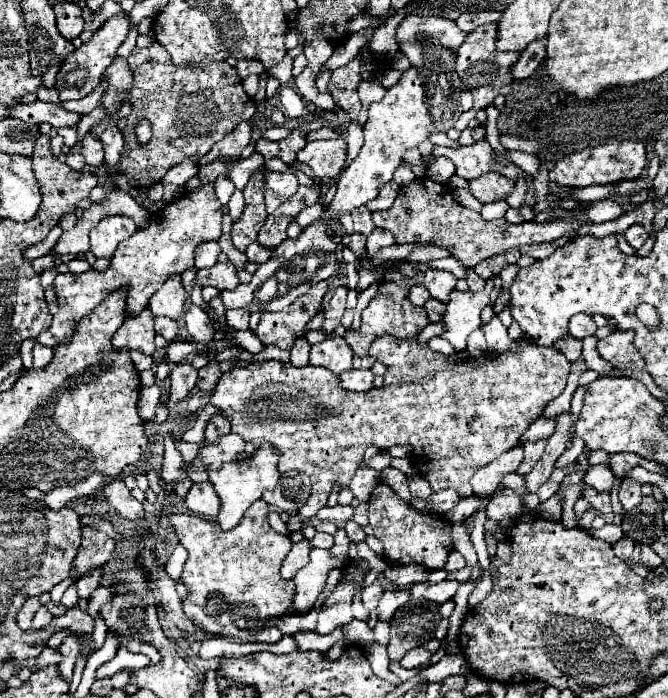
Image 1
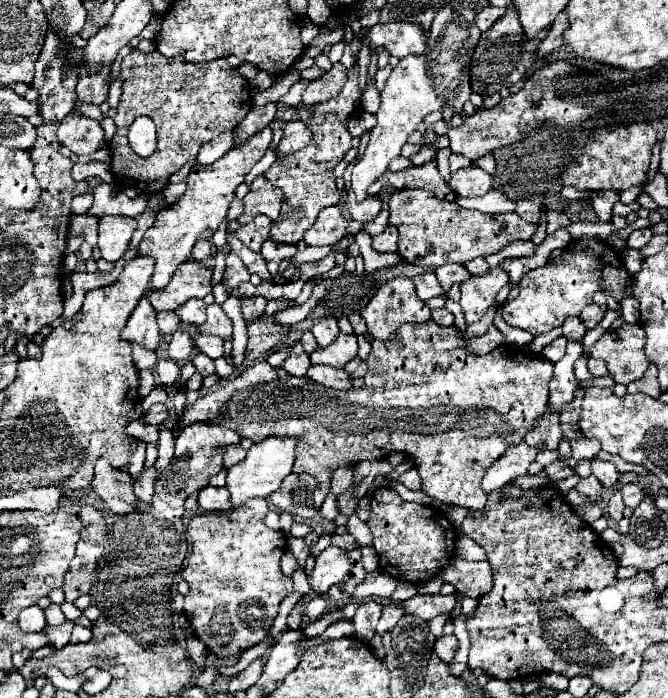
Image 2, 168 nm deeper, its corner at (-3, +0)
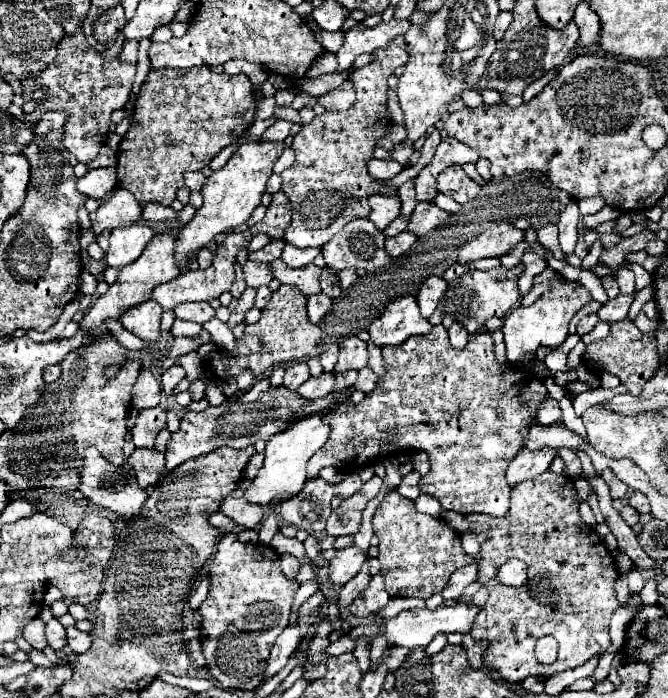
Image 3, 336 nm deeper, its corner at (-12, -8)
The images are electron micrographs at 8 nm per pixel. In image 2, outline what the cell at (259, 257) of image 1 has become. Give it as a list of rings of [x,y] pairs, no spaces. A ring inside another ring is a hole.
[[[267,240],[267,242],[263,244],[261,254],[265,256],[267,268],[271,270],[271,274],[277,274],[279,264],[281,264],[283,260],[289,260],[289,258],[293,258],[293,256],[297,254],[297,246],[293,246],[293,244],[275,244],[273,240]]]

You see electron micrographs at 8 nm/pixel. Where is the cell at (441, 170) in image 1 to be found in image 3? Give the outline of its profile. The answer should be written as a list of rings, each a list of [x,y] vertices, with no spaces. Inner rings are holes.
[[[448,136],[448,138],[444,138],[438,144],[438,150],[436,150],[430,166],[438,172],[438,170],[446,168],[448,164],[460,164],[460,162],[476,164],[478,162],[478,154],[472,148],[468,148],[466,144],[460,144],[458,140]]]

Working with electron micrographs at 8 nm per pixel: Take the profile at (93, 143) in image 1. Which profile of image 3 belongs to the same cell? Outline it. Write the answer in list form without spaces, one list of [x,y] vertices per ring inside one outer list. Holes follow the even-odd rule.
[[[127,40],[120,54],[112,60],[104,60],[90,44],[62,44],[56,58],[36,80],[22,84],[24,88],[24,112],[34,116],[34,108],[44,110],[66,110],[68,122],[64,124],[64,146],[72,152],[78,162],[92,162],[100,148],[106,144],[110,114],[120,110],[132,90],[136,60],[138,60],[139,42]]]

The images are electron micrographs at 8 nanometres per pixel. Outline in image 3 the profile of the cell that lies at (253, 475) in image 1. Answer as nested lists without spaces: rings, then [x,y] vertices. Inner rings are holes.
[[[322,412],[320,414],[312,414],[304,420],[294,422],[292,426],[288,426],[284,432],[272,436],[266,442],[266,450],[264,450],[264,464],[258,470],[256,478],[252,478],[250,486],[244,492],[244,500],[248,500],[250,504],[260,504],[260,506],[268,506],[276,496],[280,494],[292,494],[296,496],[304,482],[306,482],[306,462],[310,460],[310,456],[324,446],[324,442],[328,440],[330,428],[322,422]]]

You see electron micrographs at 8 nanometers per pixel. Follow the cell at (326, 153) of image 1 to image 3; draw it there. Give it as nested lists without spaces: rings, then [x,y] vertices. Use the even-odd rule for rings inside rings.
[[[372,158],[370,164],[368,164],[368,174],[374,176],[374,178],[378,178],[378,180],[388,180],[388,178],[394,178],[396,174],[400,174],[402,168],[404,168],[404,166],[398,164],[398,162],[392,162],[392,164],[388,166],[386,162]]]

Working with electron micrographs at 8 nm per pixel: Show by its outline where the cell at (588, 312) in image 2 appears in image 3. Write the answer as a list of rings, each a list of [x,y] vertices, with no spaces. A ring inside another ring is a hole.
[[[620,294],[620,296],[614,298],[614,300],[608,300],[608,302],[598,310],[598,318],[600,318],[602,322],[606,322],[606,324],[614,324],[614,322],[624,320],[626,314],[628,314],[628,308],[630,308],[630,304],[632,304],[632,300],[634,300],[634,296],[624,296],[624,294]]]

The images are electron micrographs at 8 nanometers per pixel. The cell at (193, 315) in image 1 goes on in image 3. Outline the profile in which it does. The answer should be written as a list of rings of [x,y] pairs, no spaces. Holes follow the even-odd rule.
[[[188,302],[188,304],[176,306],[174,314],[176,314],[176,318],[186,320],[186,322],[206,324],[208,320],[214,318],[214,308],[208,302]]]

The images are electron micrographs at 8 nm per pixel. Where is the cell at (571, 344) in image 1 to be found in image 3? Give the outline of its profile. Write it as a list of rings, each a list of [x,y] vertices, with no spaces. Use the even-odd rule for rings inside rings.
[[[596,314],[584,316],[584,318],[578,322],[578,326],[576,326],[576,332],[578,332],[578,336],[584,336],[584,334],[592,332],[596,324],[598,324],[598,320],[596,320]]]

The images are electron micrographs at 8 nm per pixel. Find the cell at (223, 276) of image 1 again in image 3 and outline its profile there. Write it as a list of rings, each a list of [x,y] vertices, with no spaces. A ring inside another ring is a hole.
[[[246,260],[244,276],[246,276],[246,284],[252,288],[266,286],[272,280],[272,272],[268,272],[268,264],[256,264],[254,260]]]

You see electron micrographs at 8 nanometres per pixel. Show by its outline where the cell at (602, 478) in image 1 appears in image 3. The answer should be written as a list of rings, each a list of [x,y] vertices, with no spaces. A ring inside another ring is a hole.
[[[604,470],[602,472],[602,480],[608,484],[612,498],[624,498],[628,494],[628,486],[612,470]]]

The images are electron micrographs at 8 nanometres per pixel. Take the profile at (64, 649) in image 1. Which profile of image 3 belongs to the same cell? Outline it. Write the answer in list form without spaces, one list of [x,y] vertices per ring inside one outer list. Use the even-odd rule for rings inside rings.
[[[66,628],[66,634],[68,634],[68,646],[70,646],[74,652],[78,652],[78,654],[86,652],[86,650],[92,646],[90,634],[80,632],[78,628]]]

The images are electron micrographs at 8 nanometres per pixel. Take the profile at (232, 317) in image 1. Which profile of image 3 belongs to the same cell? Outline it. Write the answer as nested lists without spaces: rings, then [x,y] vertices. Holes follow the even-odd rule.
[[[260,286],[260,288],[258,288],[258,292],[256,292],[254,308],[258,308],[258,310],[264,310],[264,308],[268,306],[268,302],[270,302],[270,296],[272,296],[270,288],[268,288],[268,286]]]

